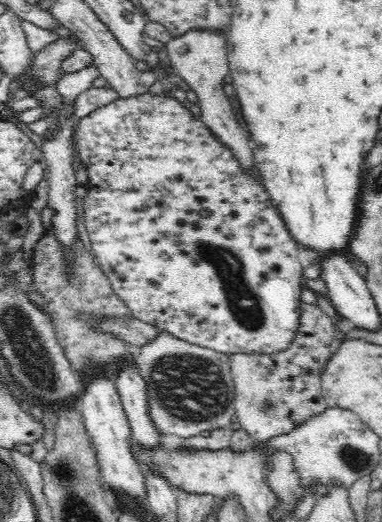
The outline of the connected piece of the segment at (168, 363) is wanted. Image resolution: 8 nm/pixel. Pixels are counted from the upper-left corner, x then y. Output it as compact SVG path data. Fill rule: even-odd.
M161 331L152 342L140 345L138 354L130 359L145 380L150 418L165 439L172 436L199 435L210 429L224 428L228 421L233 422L231 407L227 405L230 400L231 382L228 354L216 352Z

